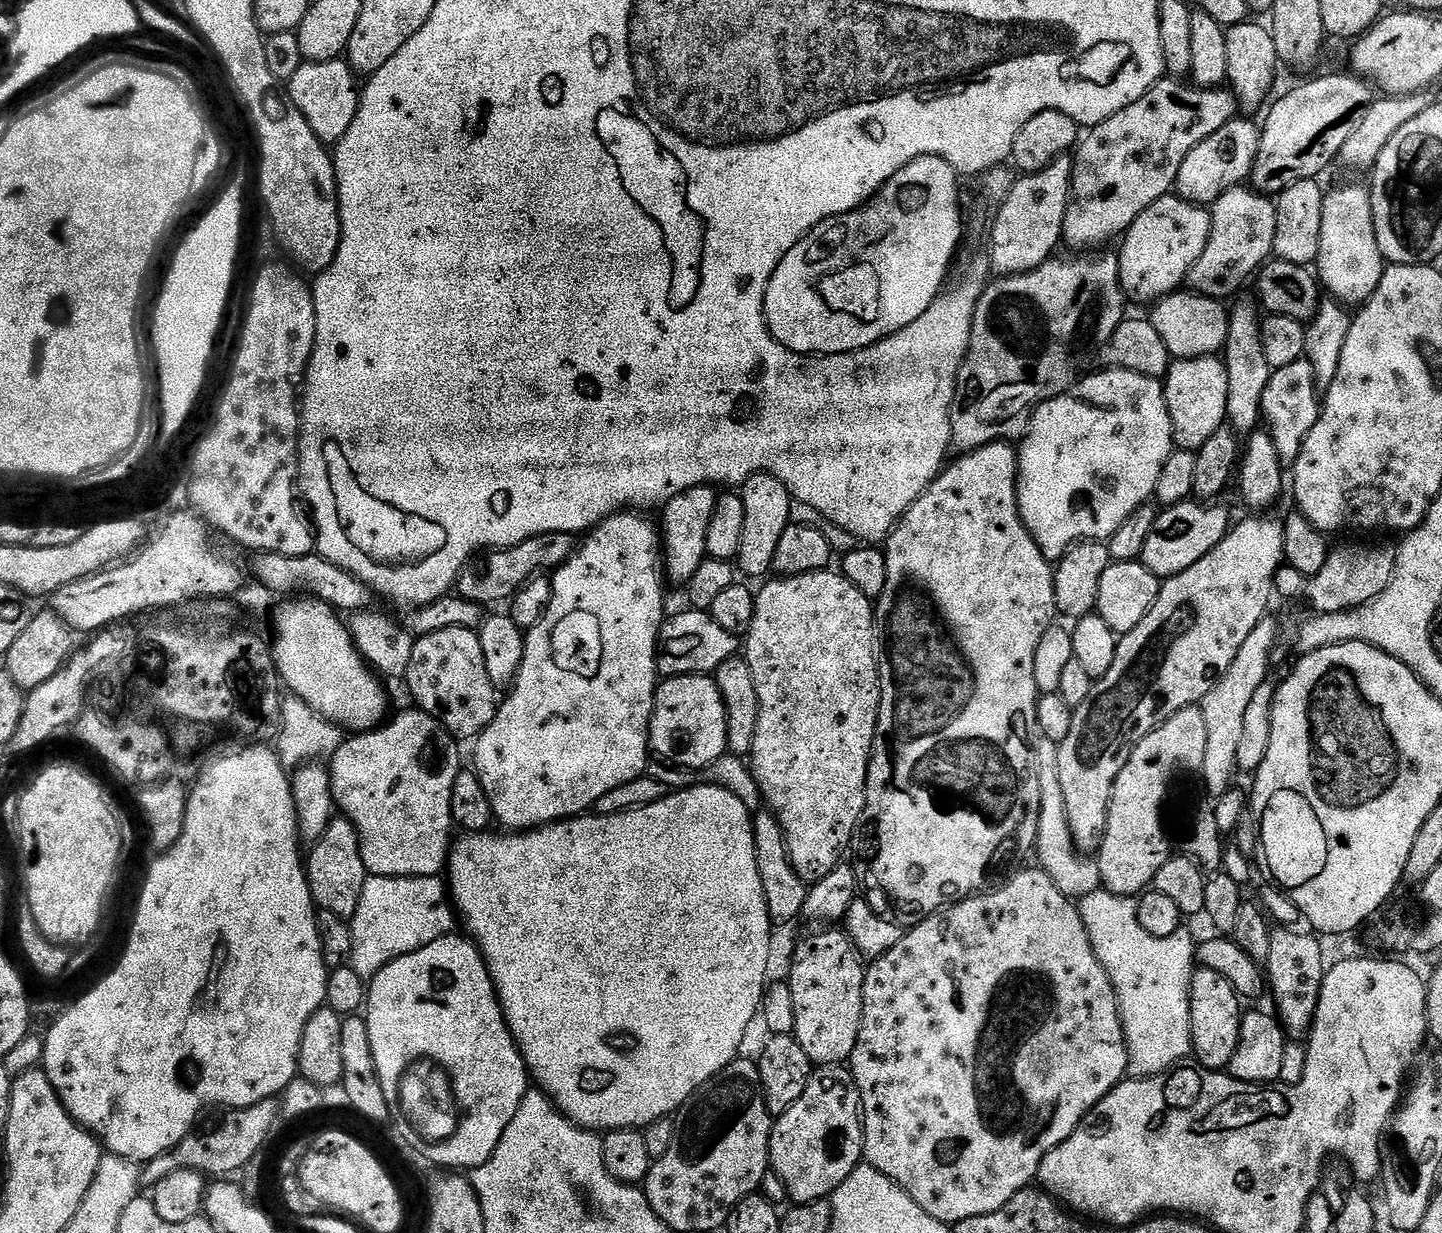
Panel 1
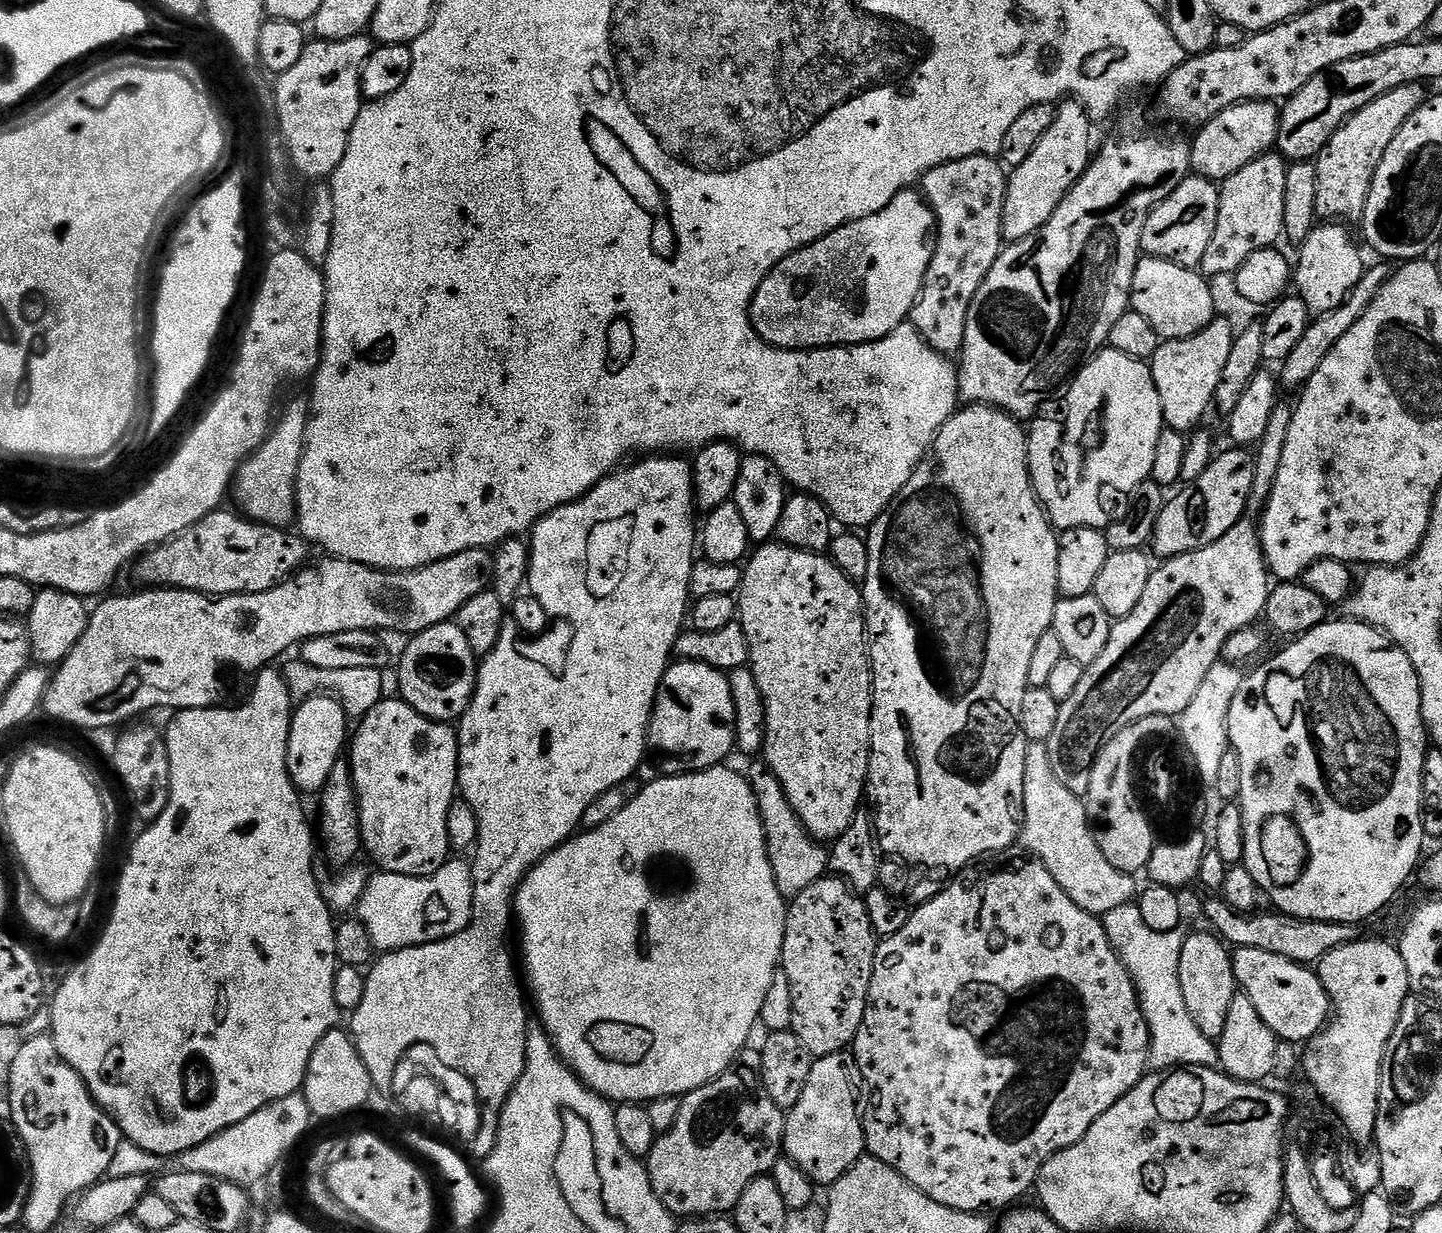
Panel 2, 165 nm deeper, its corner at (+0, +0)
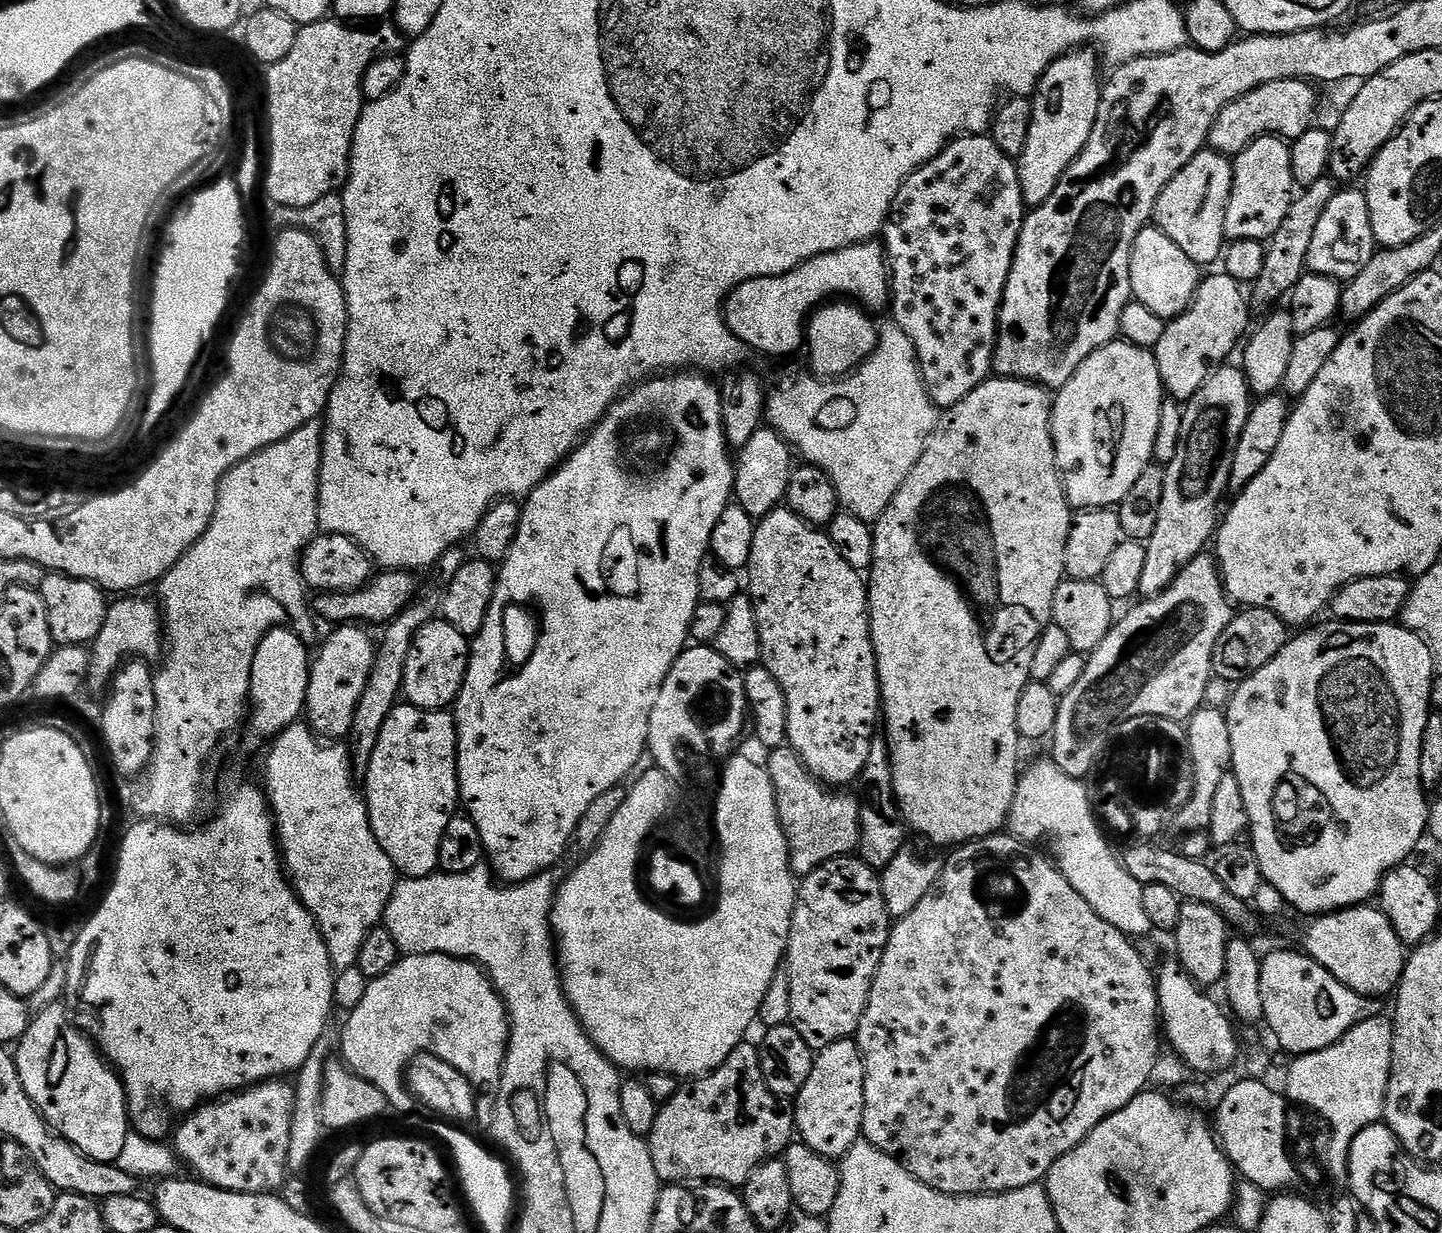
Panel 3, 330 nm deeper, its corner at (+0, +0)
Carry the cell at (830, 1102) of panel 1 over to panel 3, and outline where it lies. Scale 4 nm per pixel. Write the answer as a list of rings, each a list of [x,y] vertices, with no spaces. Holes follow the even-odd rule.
[[[855,1039],[839,1040],[830,1045],[829,1048],[821,1048],[816,1052],[816,1061],[810,1070],[810,1078],[806,1078],[806,1086],[802,1086],[802,1090],[794,1097],[794,1128],[798,1133],[799,1139],[806,1146],[810,1146],[810,1150],[814,1150],[818,1154],[829,1158],[843,1158],[847,1152],[852,1149],[861,1139],[862,1129],[864,1127],[864,1059],[860,1053],[860,1047],[856,1045]]]

